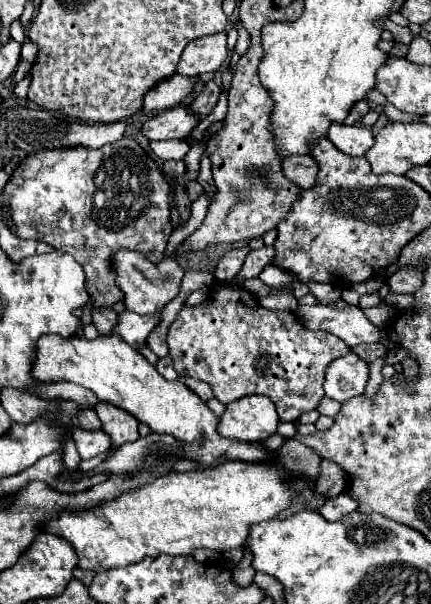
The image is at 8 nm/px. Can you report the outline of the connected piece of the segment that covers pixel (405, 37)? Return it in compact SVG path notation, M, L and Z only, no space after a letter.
M387 20L387 24L385 24L385 28L387 28L387 30L393 34L393 40L395 40L395 42L401 42L401 44L409 44L409 42L413 40L413 34L409 32L409 28L397 26L397 24L389 22L389 20Z

